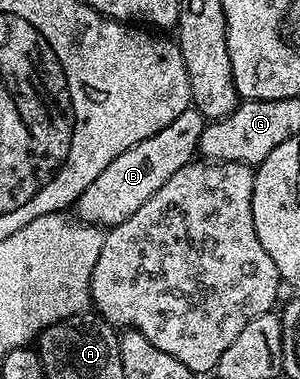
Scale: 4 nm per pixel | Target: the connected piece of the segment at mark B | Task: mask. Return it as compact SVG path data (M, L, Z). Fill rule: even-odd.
M189 106L178 114L178 118L174 118L174 122L170 122L170 126L162 126L158 134L118 154L118 158L114 158L114 162L110 162L110 166L106 166L106 170L102 170L102 174L98 174L98 178L94 178L94 182L82 190L74 205L75 215L83 223L95 224L105 230L126 222L126 218L130 218L130 214L134 214L134 210L138 210L138 206L150 198L150 194L155 194L162 187L166 178L182 170L182 166L193 163L205 123L204 115Z

